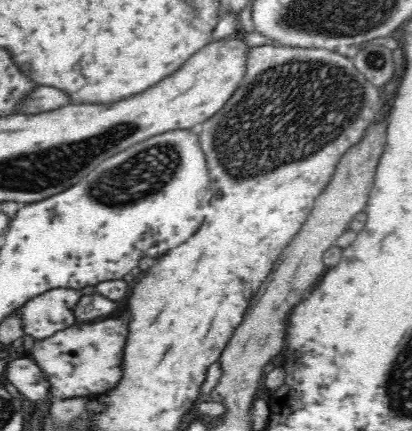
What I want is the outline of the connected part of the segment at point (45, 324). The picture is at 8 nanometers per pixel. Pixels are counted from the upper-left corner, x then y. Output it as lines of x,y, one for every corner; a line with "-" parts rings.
57,288
30,298
16,314
24,335
37,341
78,323
75,306
82,297
78,289

